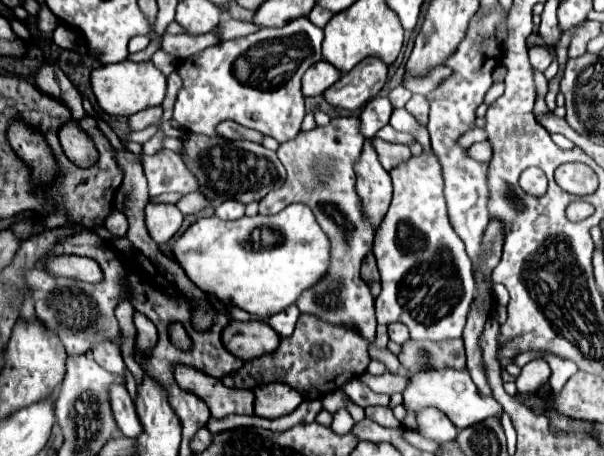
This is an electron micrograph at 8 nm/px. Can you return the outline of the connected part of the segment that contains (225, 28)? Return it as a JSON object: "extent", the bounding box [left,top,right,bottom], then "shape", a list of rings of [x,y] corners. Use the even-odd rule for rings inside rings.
{"extent":[218,19,260,41],"shape":[[[224,19],[218,25],[220,31],[220,41],[226,41],[230,37],[240,37],[240,35],[250,35],[254,31],[258,31],[260,27],[254,23],[244,23],[244,21],[236,21],[236,19]]]}

